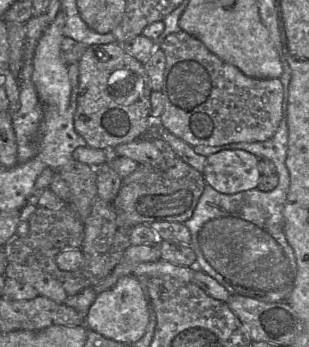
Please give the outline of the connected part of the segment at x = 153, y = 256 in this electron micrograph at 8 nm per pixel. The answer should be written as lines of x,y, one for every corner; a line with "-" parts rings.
160,241
150,242
141,245
132,245
125,250
120,263
100,283
95,285
93,290
97,295
111,289
123,276
130,276
134,268
140,263
156,262
161,259

